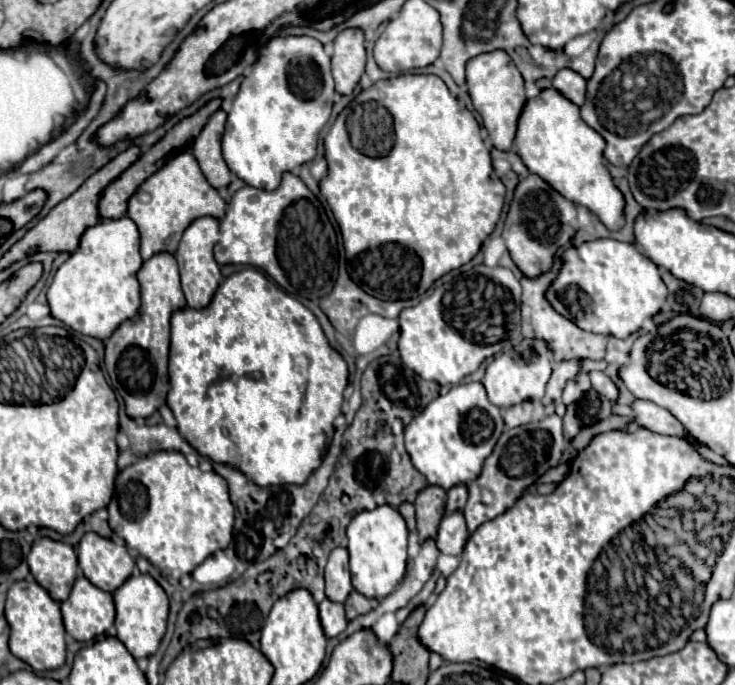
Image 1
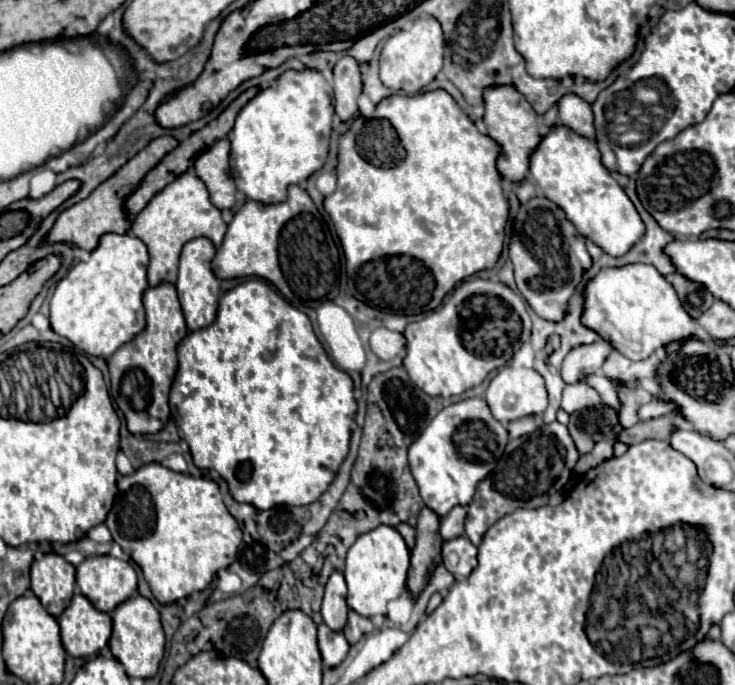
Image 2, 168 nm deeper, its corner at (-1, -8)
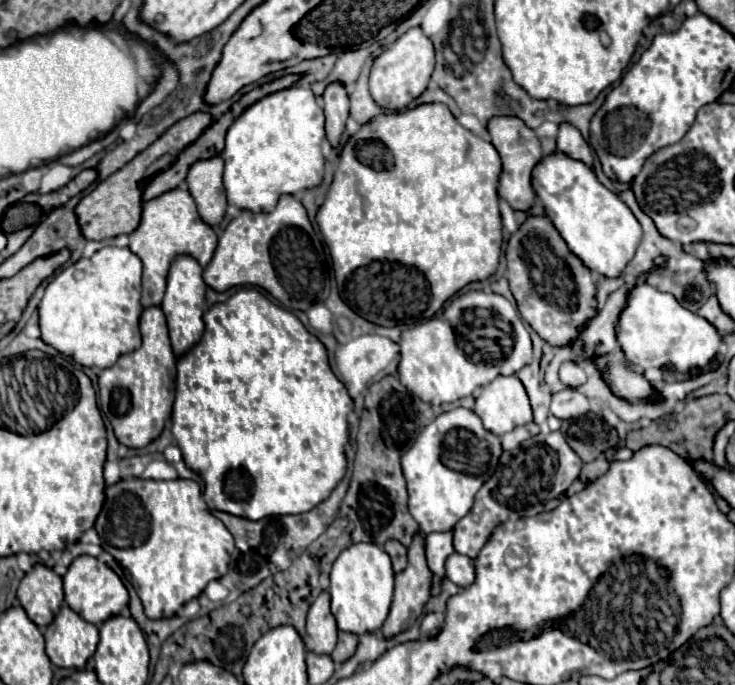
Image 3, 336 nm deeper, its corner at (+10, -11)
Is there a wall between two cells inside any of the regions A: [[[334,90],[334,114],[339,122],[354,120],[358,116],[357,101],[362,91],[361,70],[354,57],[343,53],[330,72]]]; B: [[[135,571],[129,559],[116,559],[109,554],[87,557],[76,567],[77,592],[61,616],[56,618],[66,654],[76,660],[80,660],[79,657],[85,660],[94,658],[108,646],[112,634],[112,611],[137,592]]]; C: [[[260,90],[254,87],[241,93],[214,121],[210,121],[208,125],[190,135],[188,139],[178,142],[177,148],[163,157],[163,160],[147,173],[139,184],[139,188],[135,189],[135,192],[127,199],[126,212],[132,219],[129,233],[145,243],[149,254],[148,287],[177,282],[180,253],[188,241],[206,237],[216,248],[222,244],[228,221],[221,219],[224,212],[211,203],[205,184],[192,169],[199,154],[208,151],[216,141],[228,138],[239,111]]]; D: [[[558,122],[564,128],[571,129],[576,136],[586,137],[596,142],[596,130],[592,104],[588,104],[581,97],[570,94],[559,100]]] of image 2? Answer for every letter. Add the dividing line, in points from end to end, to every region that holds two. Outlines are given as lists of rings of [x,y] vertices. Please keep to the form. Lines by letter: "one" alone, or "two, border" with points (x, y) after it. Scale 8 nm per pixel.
A: one
B: two, border (77, 591), (98, 610), (107, 612), (110, 615)
C: two, border (192, 170), (185, 171), (160, 190), (133, 220)
D: one

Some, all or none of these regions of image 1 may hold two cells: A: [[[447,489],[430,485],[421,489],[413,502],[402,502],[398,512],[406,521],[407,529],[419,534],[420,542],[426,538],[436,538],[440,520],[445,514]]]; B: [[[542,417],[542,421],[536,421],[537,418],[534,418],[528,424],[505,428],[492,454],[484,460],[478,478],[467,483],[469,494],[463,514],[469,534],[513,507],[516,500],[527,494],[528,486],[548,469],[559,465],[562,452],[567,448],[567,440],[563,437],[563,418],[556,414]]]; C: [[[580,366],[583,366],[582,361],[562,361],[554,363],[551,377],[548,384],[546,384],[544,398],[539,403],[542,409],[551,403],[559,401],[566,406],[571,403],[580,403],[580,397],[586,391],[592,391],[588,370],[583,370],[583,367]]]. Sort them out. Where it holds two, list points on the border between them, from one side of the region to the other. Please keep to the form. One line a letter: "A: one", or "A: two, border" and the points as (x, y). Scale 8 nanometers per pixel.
A: two, border (413, 502), (414, 516), (417, 530)
B: one
C: two, border (582, 370), (563, 386), (560, 400)

